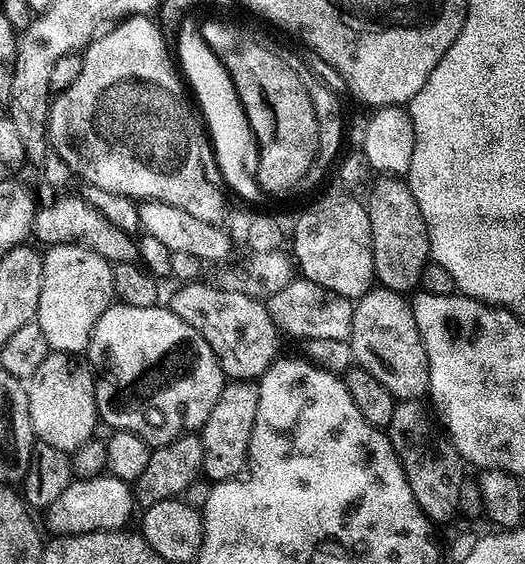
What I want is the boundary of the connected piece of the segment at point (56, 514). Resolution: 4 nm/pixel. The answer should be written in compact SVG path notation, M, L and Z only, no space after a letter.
M104 474L88 480L72 479L70 486L47 507L47 524L52 533L76 536L82 532L114 532L128 527L131 511L137 508L137 497L132 485L126 480Z

